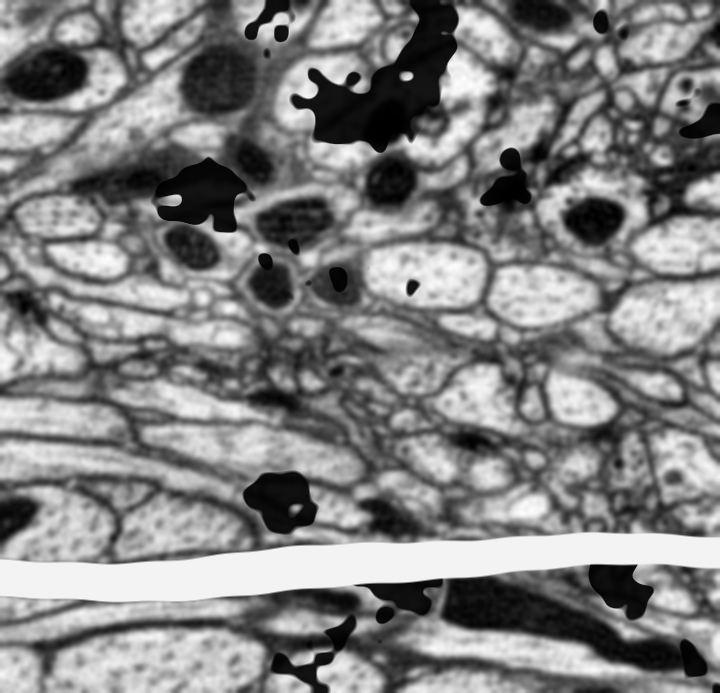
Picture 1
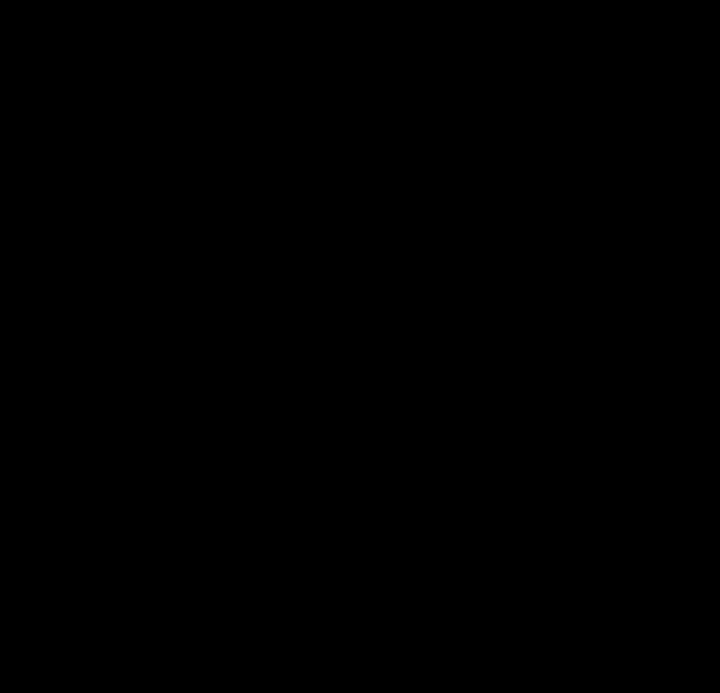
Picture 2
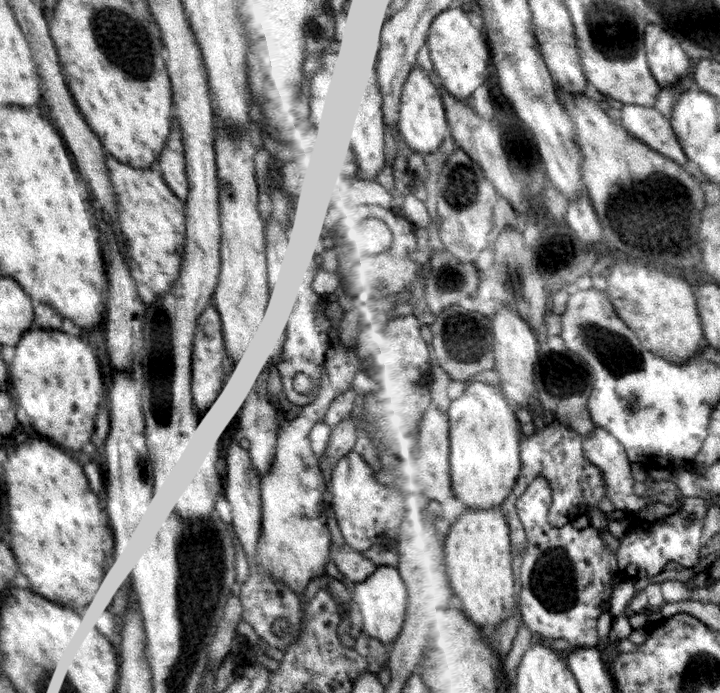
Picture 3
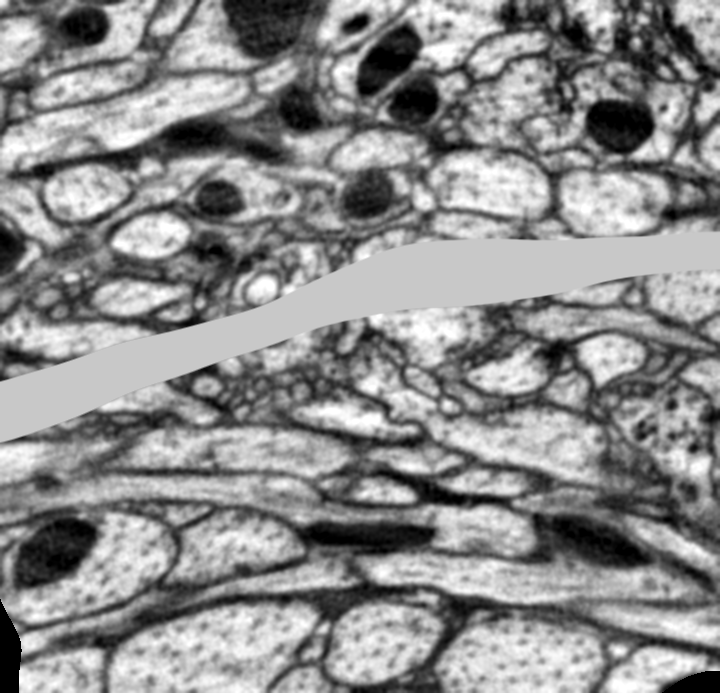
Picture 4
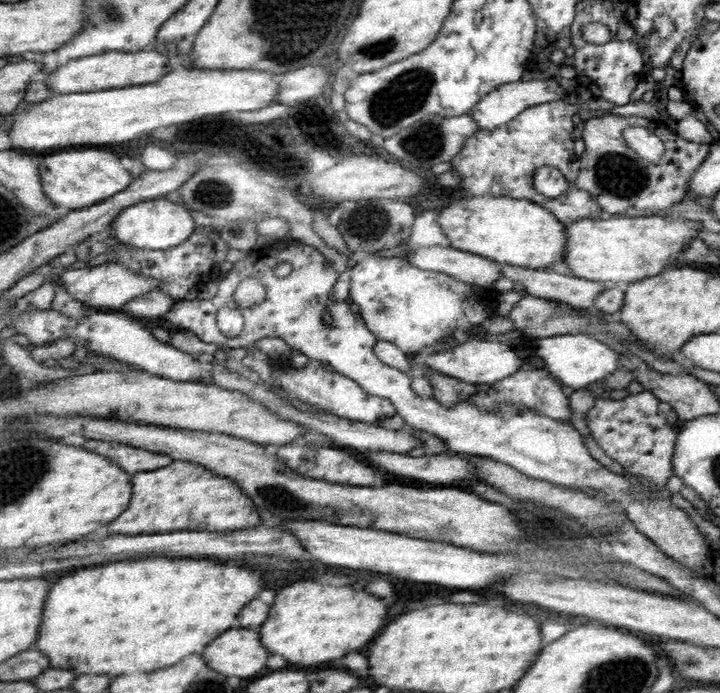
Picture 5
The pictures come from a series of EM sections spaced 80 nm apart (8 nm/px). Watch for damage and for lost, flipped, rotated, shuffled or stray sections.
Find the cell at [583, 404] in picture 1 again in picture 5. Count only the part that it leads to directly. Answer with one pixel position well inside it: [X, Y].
[576, 361]

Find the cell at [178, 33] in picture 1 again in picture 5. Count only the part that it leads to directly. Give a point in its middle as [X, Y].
[188, 23]

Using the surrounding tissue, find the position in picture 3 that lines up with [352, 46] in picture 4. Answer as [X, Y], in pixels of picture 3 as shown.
[616, 310]

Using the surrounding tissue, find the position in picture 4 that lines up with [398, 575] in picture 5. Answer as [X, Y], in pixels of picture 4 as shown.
[445, 592]

